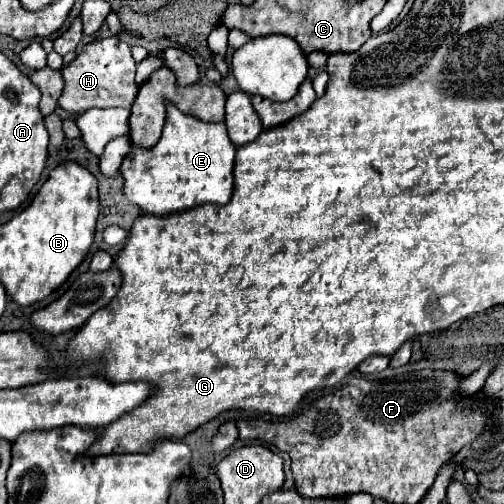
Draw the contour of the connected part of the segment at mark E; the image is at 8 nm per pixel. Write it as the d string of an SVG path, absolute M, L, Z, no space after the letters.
M164 101L164 105L166 105L166 123L164 123L158 143L154 147L132 145L128 157L124 157L120 165L120 175L124 181L122 193L126 195L130 203L138 205L144 213L150 213L150 215L180 213L204 203L226 205L232 197L232 187L234 187L232 169L234 169L234 155L236 155L236 145L228 137L226 123L224 121L204 123L202 119L182 113L170 101Z

